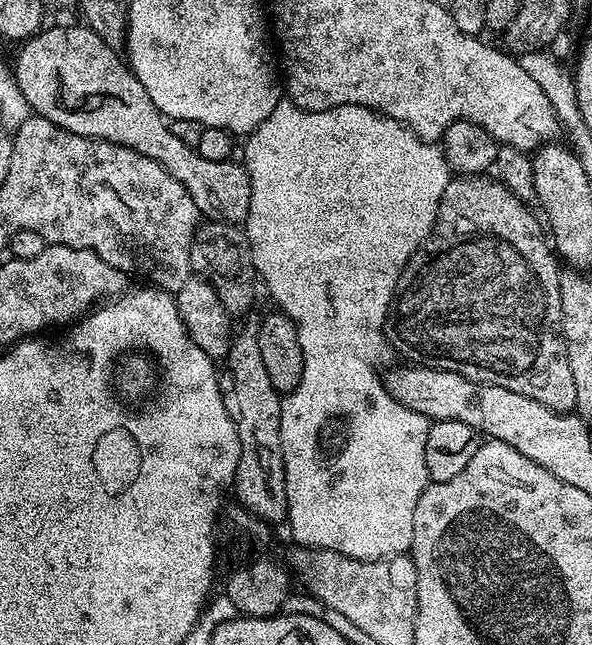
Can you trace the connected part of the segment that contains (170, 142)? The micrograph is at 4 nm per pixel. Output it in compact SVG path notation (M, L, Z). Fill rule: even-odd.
M86 24L47 28L29 37L20 46L23 47L16 56L16 62L14 61L16 82L31 111L54 122L70 134L78 134L88 140L99 140L106 144L121 144L124 148L158 162L170 175L178 178L182 186L186 186L186 194L194 198L194 206L198 206L205 221L220 220L224 224L243 225L250 206L250 178L243 163L235 159L209 162L207 158L199 156L195 148L186 146L186 142L181 142L179 138L174 138L171 123L161 114L158 106L154 106L150 94L146 94L146 86L138 82L125 57L117 49L108 46L98 34L94 34L92 28Z

